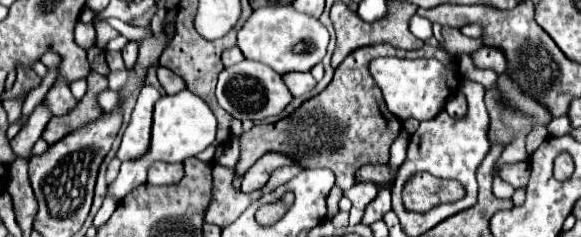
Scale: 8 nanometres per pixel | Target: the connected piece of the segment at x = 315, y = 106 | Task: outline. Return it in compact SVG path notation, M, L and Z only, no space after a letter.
M377 43L355 49L347 59L335 69L335 77L325 91L303 103L293 115L271 123L255 125L251 131L241 135L241 159L235 167L237 175L243 175L259 157L269 151L279 151L291 155L303 167L327 167L337 177L337 187L347 191L357 185L355 173L363 165L387 163L389 147L401 129L401 119L395 119L387 111L381 90L369 73L371 59L377 57L397 57L399 59L419 59L435 57L441 63L453 63L455 57L441 47L425 44L413 51L404 51L391 47L389 43Z

